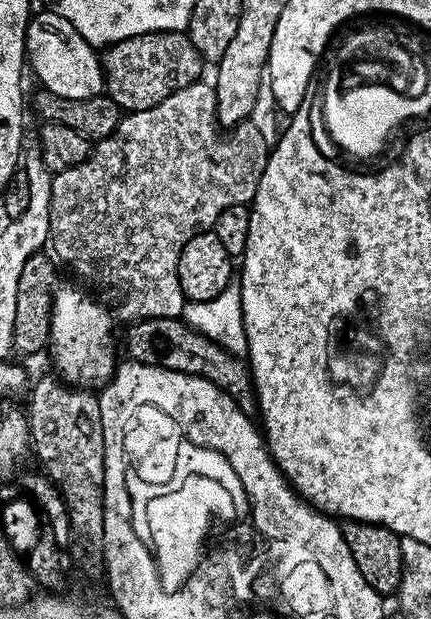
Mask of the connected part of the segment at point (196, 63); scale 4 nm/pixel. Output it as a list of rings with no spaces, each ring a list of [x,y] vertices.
[[[176,29],[129,37],[109,46],[105,53],[101,58],[104,70],[104,93],[111,97],[122,111],[135,113],[144,111],[148,107],[156,107],[156,103],[168,99],[168,95],[188,87],[203,76],[204,62],[200,51],[196,51],[196,47],[190,42],[190,38],[185,32]]]

